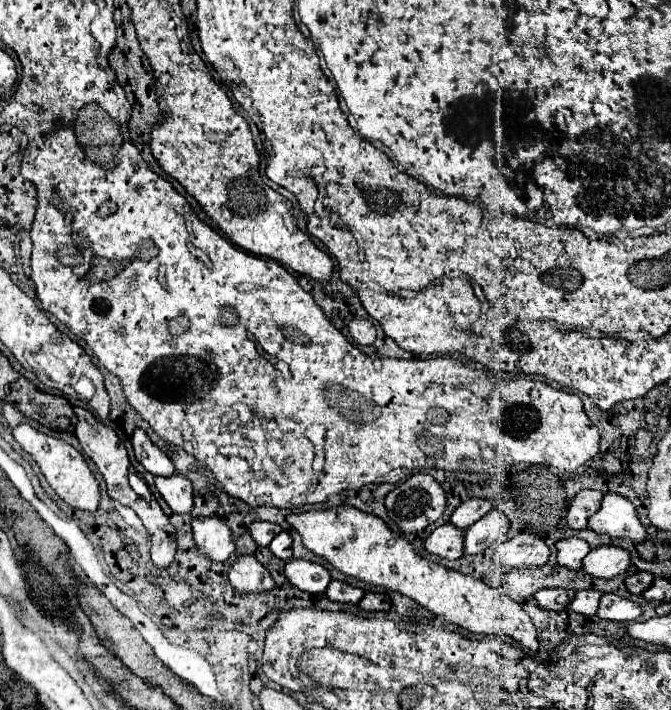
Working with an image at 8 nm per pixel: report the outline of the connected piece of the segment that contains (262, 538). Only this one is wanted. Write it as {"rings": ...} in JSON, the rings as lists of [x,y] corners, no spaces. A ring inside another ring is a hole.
{"rings":[[[252,522],[248,526],[248,530],[250,530],[252,540],[258,546],[268,546],[272,542],[272,538],[282,532],[282,528],[278,524],[272,524],[272,522]]]}

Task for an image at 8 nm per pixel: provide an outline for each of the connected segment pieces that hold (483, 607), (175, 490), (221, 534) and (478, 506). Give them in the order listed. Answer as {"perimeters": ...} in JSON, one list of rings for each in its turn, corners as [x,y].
{"perimeters":[[[[338,506],[330,510],[310,510],[300,514],[290,514],[286,522],[298,530],[304,548],[324,558],[330,566],[362,580],[372,586],[382,586],[400,592],[446,622],[464,628],[472,634],[512,638],[522,648],[538,652],[536,628],[520,604],[512,598],[500,594],[496,588],[474,580],[462,572],[448,570],[436,562],[420,558],[414,546],[402,538],[402,534],[392,532],[378,516],[364,514],[352,506]]],[[[174,474],[170,478],[154,478],[160,496],[166,500],[174,514],[190,514],[192,510],[192,484],[188,478]]],[[[194,518],[192,520],[194,544],[212,562],[226,562],[236,550],[230,528],[220,518]]],[[[470,498],[470,500],[462,502],[462,506],[458,506],[454,510],[454,514],[450,516],[450,524],[456,526],[456,528],[460,528],[460,530],[466,530],[474,522],[478,522],[490,508],[492,508],[492,504],[488,500]]]]}

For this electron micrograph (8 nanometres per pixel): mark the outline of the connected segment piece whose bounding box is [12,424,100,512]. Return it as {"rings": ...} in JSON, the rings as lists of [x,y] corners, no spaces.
{"rings":[[[20,424],[14,428],[14,438],[16,442],[22,446],[22,450],[26,450],[32,460],[40,466],[40,472],[44,474],[44,478],[48,480],[48,484],[54,488],[54,492],[72,508],[78,508],[78,510],[88,510],[88,512],[94,512],[98,508],[98,502],[100,502],[100,488],[98,488],[98,482],[94,478],[94,474],[90,472],[84,456],[72,448],[68,442],[60,440],[60,438],[54,438],[54,436],[48,436],[48,434],[42,434],[38,430],[34,430],[32,426],[28,424]]]}

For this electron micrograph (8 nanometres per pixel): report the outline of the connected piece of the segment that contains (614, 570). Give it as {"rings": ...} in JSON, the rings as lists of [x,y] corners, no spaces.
{"rings":[[[600,546],[594,548],[584,560],[582,570],[592,578],[612,580],[628,570],[630,554],[618,546]]]}

